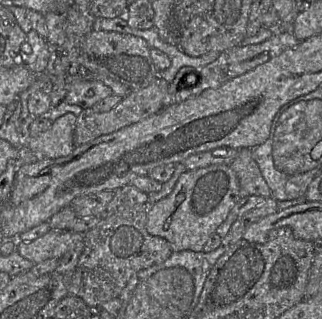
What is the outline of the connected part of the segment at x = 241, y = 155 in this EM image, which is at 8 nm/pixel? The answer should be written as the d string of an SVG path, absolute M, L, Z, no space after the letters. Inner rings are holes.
M242 148L238 150L235 160L230 164L240 185L240 197L251 195L272 198L272 192L264 179L260 168L253 157L253 150Z

